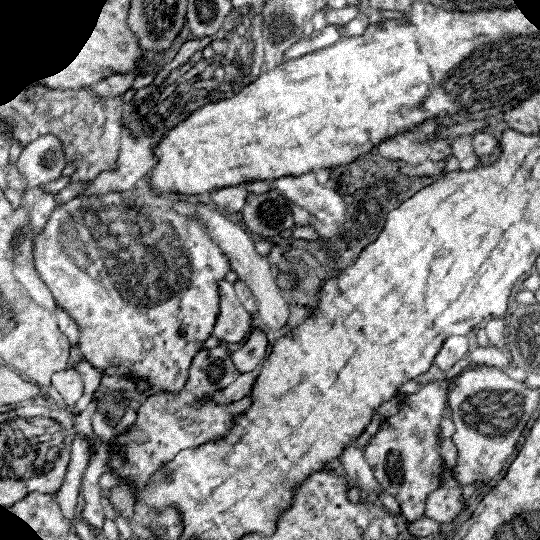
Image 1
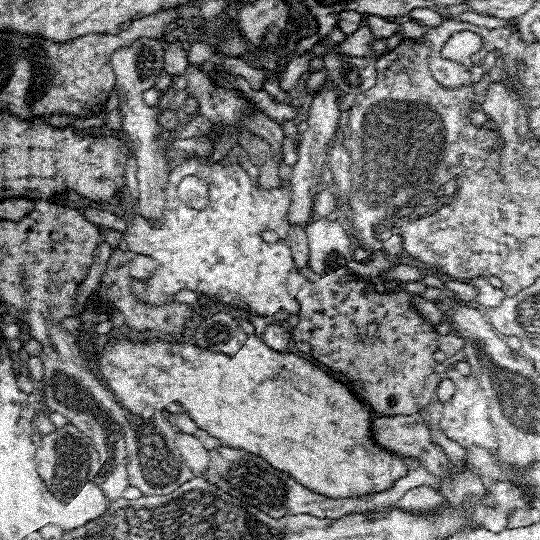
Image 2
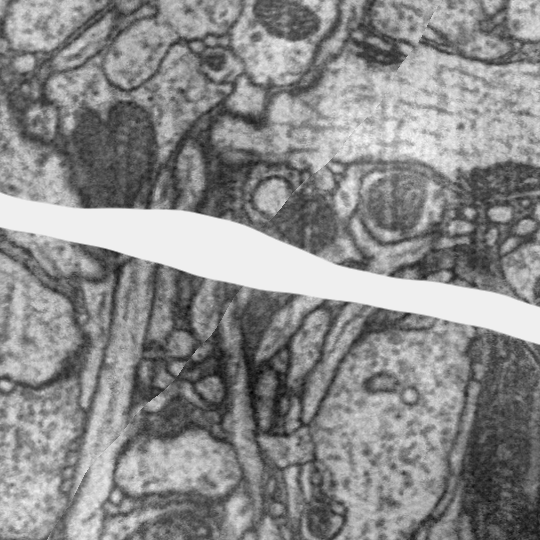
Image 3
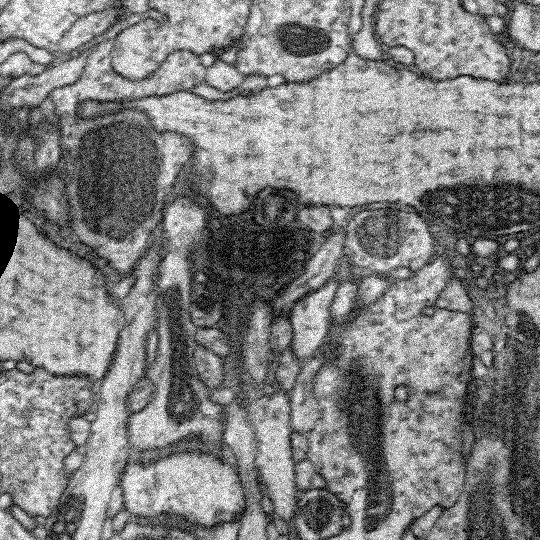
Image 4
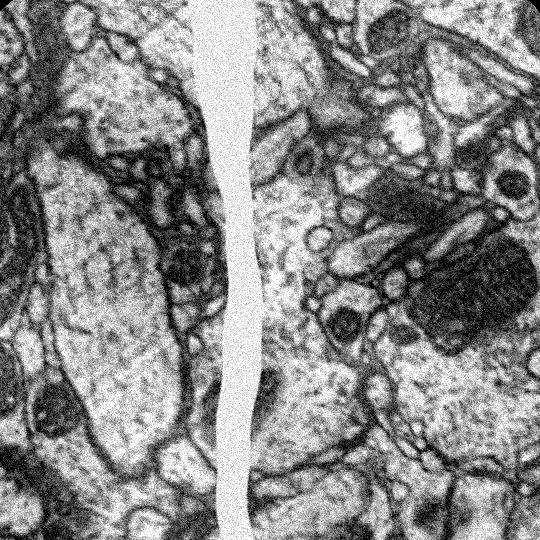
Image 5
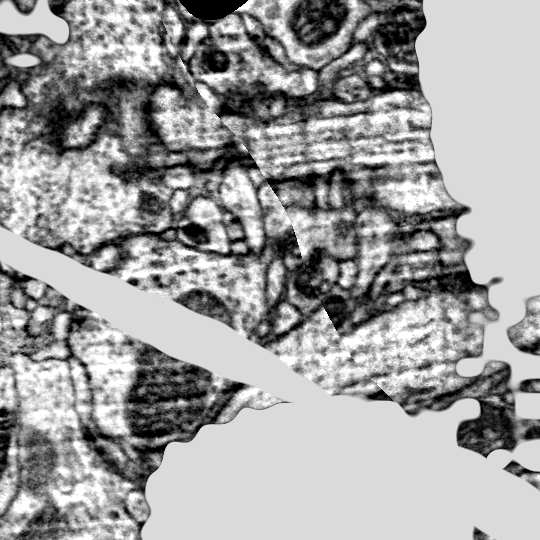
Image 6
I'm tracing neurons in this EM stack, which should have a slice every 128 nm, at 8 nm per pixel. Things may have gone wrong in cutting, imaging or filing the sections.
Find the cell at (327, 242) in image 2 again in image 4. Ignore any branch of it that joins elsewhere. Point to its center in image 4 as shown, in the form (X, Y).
(311, 316)

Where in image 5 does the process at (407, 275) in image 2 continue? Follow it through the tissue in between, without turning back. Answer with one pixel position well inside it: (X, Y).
(378, 393)

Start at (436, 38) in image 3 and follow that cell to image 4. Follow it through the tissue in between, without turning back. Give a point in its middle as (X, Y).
(402, 55)

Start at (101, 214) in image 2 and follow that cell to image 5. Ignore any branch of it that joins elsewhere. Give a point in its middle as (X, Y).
(193, 146)

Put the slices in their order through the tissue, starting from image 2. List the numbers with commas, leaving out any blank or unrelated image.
2, 5, 6, 1, 4, 3

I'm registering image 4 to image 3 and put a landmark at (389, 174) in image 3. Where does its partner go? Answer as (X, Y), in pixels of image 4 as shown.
(377, 204)

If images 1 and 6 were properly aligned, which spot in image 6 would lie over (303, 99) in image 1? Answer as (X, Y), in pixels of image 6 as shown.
(432, 363)

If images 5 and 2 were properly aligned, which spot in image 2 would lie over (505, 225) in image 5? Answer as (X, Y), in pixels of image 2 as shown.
(358, 100)

